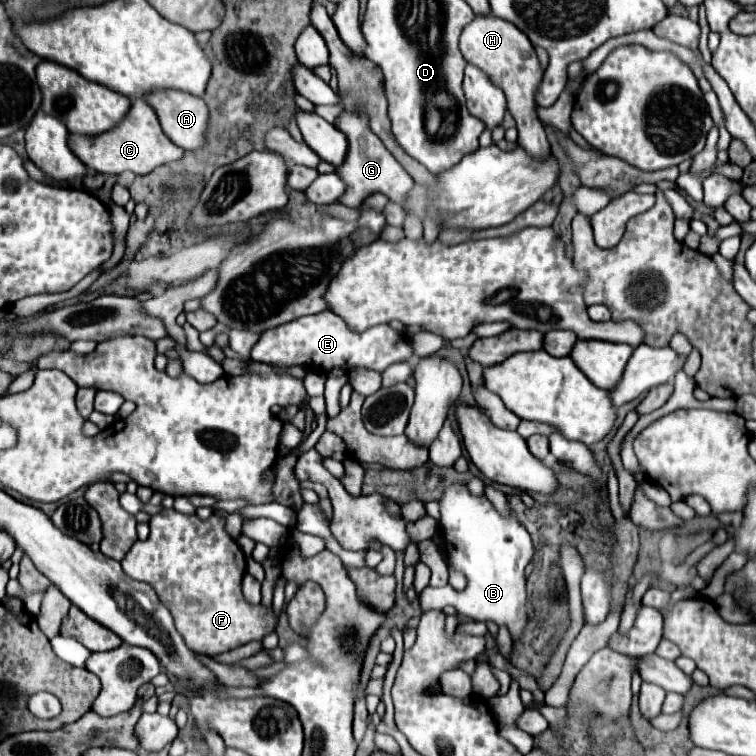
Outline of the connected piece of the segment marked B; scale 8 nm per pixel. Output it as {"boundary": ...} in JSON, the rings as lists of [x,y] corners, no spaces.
{"boundary":[[[451,484],[449,488],[443,490],[439,502],[439,512],[441,512],[441,530],[445,534],[447,542],[447,562],[453,570],[459,570],[465,574],[467,588],[463,592],[457,590],[441,590],[441,588],[425,588],[421,592],[421,610],[429,608],[445,608],[445,606],[455,606],[457,614],[463,614],[471,620],[487,622],[493,620],[495,624],[505,624],[517,640],[525,628],[527,622],[527,610],[525,610],[525,566],[531,562],[533,556],[533,544],[529,538],[529,532],[525,526],[515,518],[515,516],[503,516],[497,512],[497,508],[485,498],[485,496],[473,496],[465,484]]]}

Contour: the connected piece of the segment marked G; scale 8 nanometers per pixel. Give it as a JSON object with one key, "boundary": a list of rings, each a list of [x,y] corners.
{"boundary":[[[343,112],[337,128],[347,136],[349,140],[349,154],[347,154],[347,162],[343,166],[337,168],[339,176],[345,180],[347,184],[347,192],[341,196],[341,202],[349,208],[359,206],[361,202],[365,202],[367,196],[371,196],[373,192],[381,192],[385,194],[391,202],[395,200],[397,204],[401,204],[403,196],[413,188],[413,178],[403,170],[403,166],[399,166],[399,162],[393,158],[393,154],[383,146],[383,142],[367,128],[367,120],[363,116],[357,116],[353,112]]]}

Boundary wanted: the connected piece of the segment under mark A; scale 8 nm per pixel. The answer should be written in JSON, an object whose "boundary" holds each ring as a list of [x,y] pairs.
{"boundary":[[[157,90],[147,96],[147,102],[155,108],[173,144],[183,150],[199,150],[207,144],[209,108],[201,98],[179,90]]]}

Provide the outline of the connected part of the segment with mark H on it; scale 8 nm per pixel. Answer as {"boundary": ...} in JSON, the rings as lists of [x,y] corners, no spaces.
{"boundary":[[[493,14],[485,16],[475,16],[461,34],[461,44],[459,44],[465,60],[469,64],[479,66],[485,70],[491,80],[505,92],[507,96],[507,108],[513,114],[519,130],[519,146],[531,156],[531,158],[545,158],[551,154],[551,146],[547,140],[547,134],[543,130],[541,120],[535,114],[535,90],[541,84],[541,68],[537,60],[537,52],[529,38],[515,28],[515,24],[495,18]]]}

